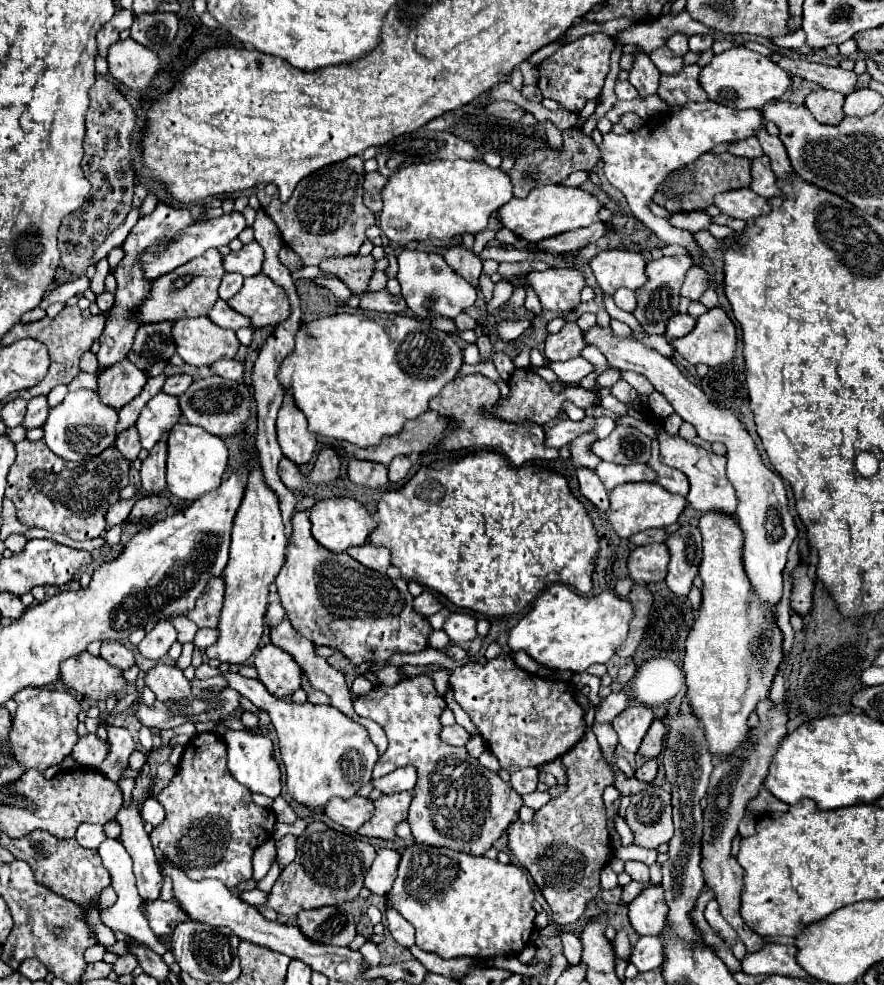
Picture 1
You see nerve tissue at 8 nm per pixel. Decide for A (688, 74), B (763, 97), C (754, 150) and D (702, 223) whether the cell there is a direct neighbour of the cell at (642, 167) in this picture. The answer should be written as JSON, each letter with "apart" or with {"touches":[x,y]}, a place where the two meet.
{"A":{"touches":[694,101]},"B":{"touches":[734,107]},"C":{"touches":[743,139]},"D":{"touches":[680,228]}}

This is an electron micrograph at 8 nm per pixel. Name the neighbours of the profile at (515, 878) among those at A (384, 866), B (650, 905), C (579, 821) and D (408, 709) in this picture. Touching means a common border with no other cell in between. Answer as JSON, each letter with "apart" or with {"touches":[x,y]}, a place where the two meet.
{"A":{"touches":[395,876]},"B":"apart","C":{"touches":[526,871]},"D":{"touches":[448,848]}}

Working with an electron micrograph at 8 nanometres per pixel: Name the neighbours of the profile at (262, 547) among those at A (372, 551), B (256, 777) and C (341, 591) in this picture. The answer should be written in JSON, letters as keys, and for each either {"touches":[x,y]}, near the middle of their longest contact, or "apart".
{"A":"apart","B":"apart","C":{"touches":[284,560]}}

